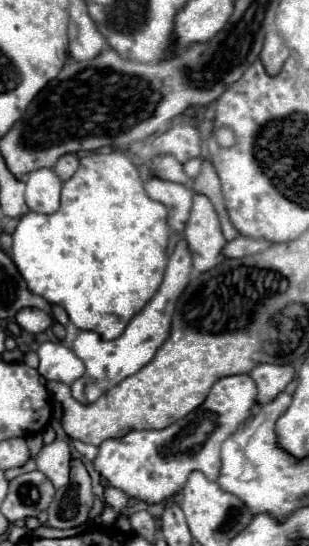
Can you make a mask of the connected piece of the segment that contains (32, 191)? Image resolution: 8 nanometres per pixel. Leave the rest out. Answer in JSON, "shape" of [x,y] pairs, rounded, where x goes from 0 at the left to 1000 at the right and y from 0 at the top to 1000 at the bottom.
{"shape":[[[126,308],[87,319],[81,370],[94,385],[133,392],[172,392],[191,385],[197,359],[197,330],[165,308]]]}

